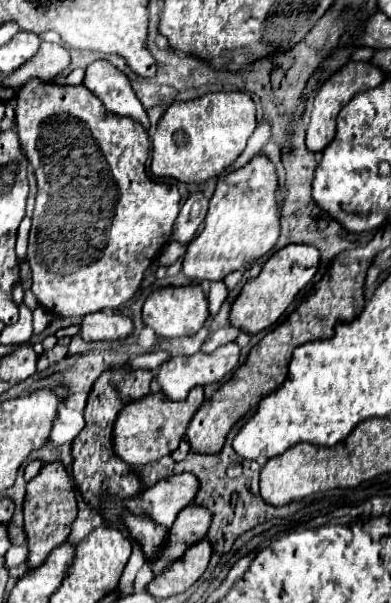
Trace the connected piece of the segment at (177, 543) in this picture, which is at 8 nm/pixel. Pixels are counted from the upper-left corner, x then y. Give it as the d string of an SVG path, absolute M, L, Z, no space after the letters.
M186 506L180 510L176 516L176 522L168 530L168 546L164 546L164 554L156 558L156 562L148 562L150 570L154 574L160 574L166 570L174 560L178 560L188 546L198 542L200 538L206 536L208 526L210 526L210 512L204 506Z

